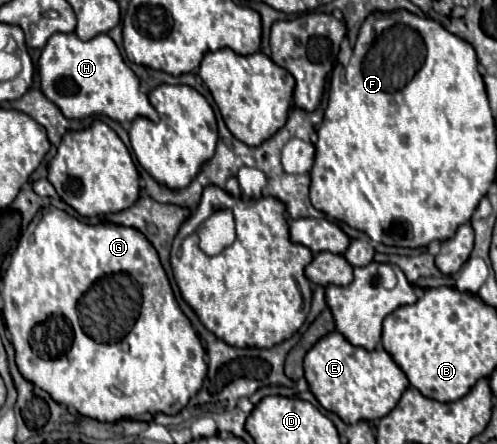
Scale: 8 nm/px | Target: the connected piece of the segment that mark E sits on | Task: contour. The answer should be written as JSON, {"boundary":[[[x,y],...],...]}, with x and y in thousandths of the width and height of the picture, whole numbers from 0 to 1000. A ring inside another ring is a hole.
{"boundary":[[[670,745],[642,764],[614,800],[614,854],[638,903],[698,953],[755,948],[775,939],[823,872],[815,840],[775,786],[734,791],[706,777],[686,750]]]}

